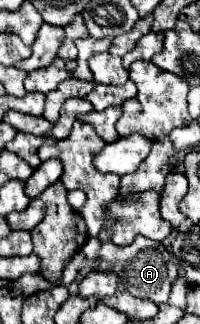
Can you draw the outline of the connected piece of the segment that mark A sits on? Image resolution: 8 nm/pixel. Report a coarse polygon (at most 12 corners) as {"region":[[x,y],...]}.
{"region":[[148,238],[104,242],[96,268],[136,298],[168,300],[180,276],[170,252]]}

